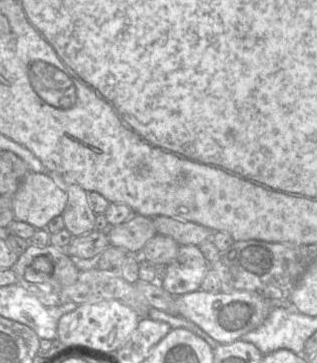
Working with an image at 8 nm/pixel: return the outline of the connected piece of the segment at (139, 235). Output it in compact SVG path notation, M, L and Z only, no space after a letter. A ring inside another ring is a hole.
M133 214L123 223L107 230L110 245L123 248L129 254L140 254L145 244L156 234L153 217Z

